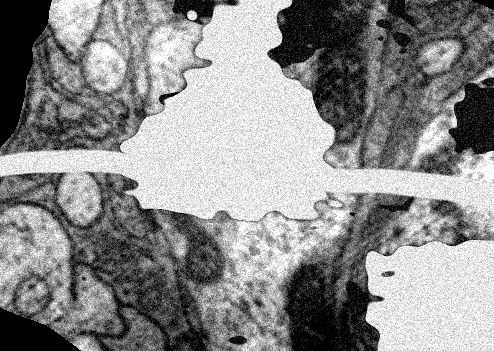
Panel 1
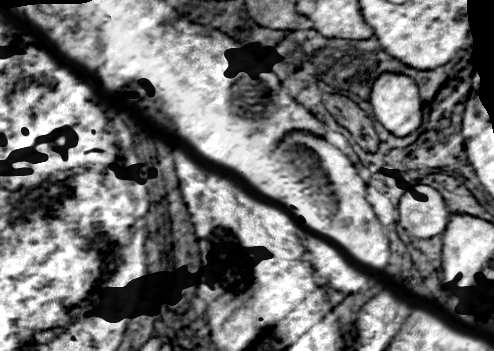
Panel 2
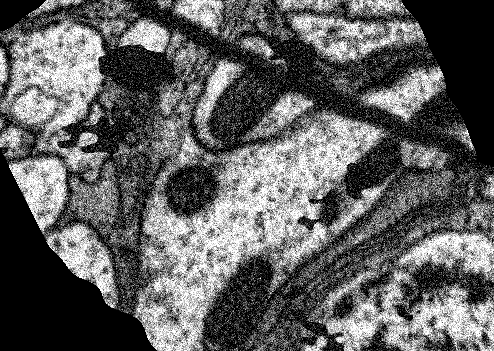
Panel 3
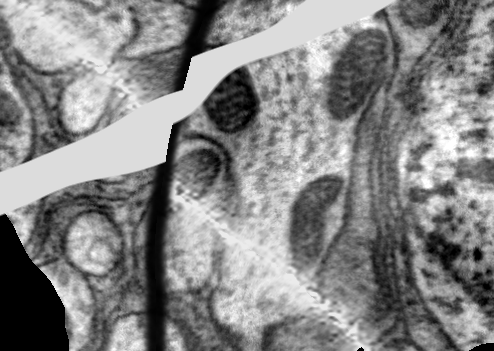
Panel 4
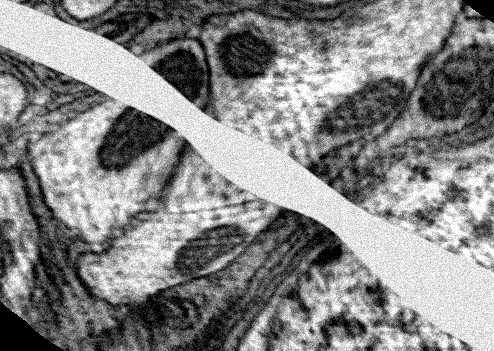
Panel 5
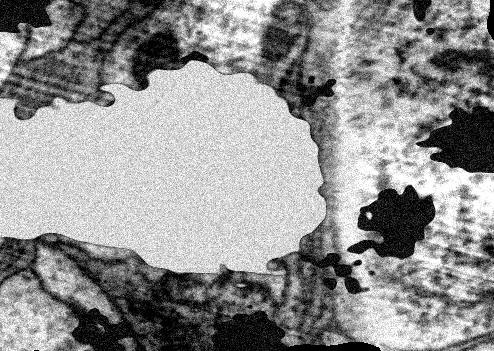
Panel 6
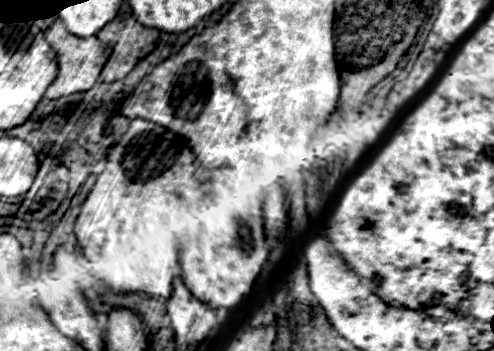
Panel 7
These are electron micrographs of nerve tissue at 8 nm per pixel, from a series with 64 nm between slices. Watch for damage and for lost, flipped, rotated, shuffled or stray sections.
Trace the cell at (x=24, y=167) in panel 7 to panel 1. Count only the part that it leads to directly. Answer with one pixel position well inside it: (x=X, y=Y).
(x=78, y=196)

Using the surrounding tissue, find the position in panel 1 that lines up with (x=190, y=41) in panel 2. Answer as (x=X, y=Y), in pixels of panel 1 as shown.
(x=227, y=348)

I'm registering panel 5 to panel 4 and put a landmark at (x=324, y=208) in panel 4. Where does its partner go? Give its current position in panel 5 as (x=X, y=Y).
(x=216, y=254)

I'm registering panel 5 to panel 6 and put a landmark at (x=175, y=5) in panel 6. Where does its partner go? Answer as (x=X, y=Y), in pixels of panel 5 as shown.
(x=300, y=30)

